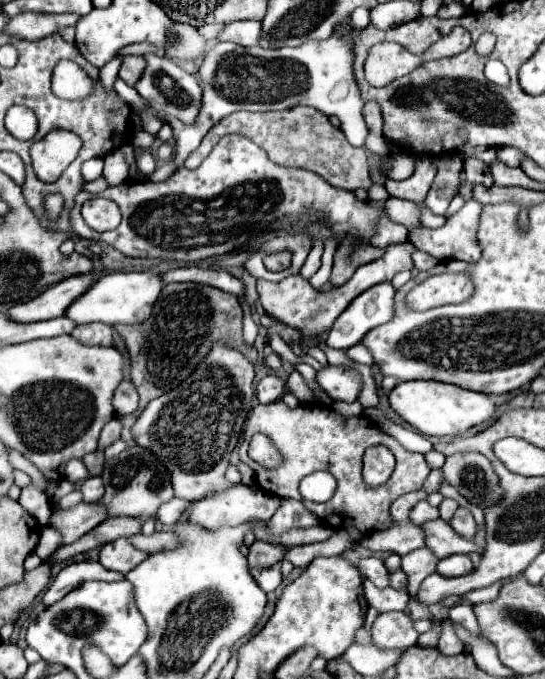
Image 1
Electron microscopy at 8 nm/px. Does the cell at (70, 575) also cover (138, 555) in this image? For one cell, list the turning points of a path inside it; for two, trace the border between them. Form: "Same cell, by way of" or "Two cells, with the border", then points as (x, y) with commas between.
Two cells, with the border (98, 561), (106, 569), (115, 572), (120, 572), (125, 576)

